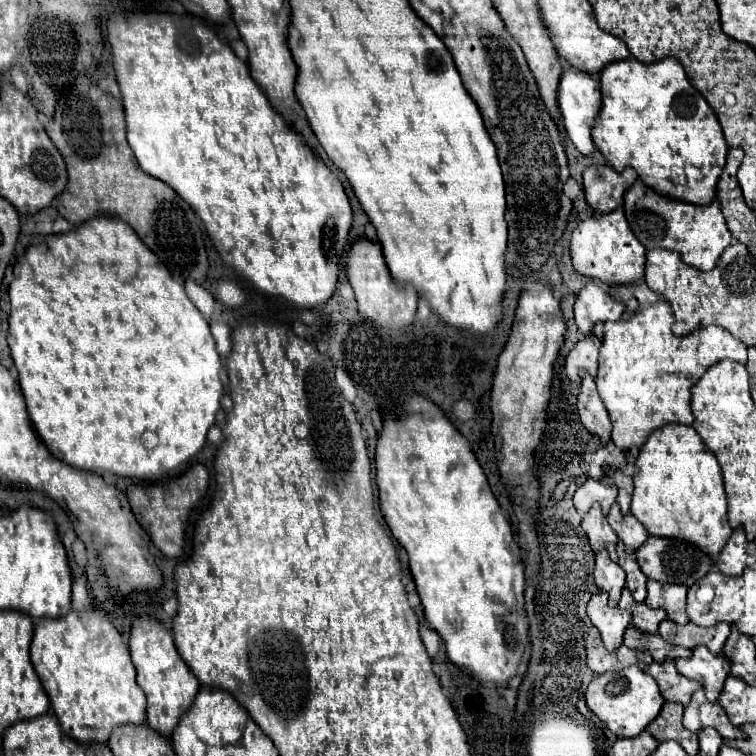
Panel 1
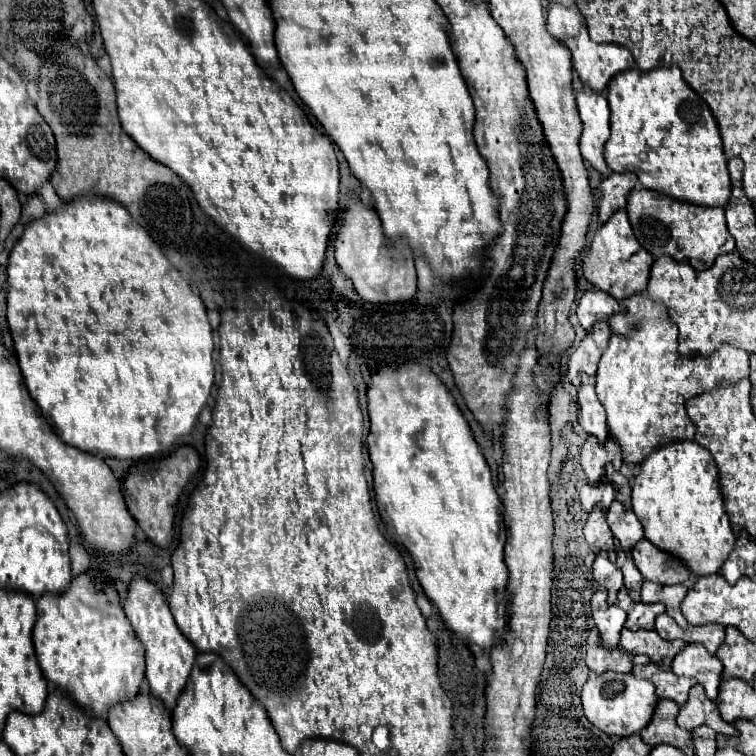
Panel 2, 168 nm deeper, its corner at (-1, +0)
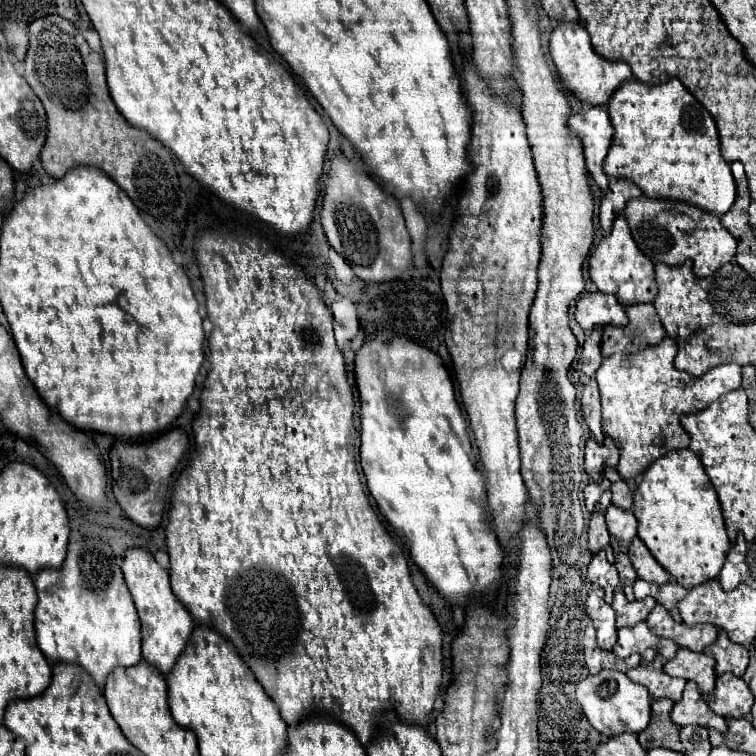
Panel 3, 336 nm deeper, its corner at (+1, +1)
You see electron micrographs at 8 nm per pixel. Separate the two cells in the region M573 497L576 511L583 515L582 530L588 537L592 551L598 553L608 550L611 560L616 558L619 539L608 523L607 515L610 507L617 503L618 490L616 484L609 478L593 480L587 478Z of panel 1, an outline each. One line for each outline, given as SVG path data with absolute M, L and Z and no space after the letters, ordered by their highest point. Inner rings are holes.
M587 478L573 497L576 511L581 515L586 515L586 512L591 509L592 505L600 505L601 510L605 515L608 515L610 507L617 503L618 490L616 484L609 478L601 480L593 480Z
M592 505L586 515L583 515L581 526L588 537L592 551L598 553L602 549L608 550L609 558L614 562L618 560L616 558L616 544L618 544L619 539L608 523L607 515L603 513L600 505Z

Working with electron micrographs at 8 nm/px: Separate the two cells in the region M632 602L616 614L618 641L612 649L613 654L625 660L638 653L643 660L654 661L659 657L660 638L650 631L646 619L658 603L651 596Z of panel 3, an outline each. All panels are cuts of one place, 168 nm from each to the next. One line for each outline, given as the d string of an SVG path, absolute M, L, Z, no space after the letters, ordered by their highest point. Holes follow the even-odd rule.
M644 597L642 600L633 600L627 603L621 612L616 614L617 628L633 627L638 623L646 622L651 610L658 605L654 597Z
M641 622L633 627L618 628L618 641L612 651L623 660L638 653L643 660L650 662L659 657L659 648L660 638L650 631L647 622Z

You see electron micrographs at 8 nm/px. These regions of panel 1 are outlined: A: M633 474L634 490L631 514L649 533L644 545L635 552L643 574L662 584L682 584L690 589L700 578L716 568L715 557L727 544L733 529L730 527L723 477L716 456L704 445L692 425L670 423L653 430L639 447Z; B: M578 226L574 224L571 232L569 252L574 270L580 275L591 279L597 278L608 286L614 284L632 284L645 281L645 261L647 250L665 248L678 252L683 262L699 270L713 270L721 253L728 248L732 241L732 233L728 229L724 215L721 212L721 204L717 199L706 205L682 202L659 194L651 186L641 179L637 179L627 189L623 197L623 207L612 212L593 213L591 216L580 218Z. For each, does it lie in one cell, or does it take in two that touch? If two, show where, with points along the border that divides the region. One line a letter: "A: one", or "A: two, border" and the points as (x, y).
A: two, border (649, 535), (676, 537), (689, 541), (714, 557)
B: two, border (623, 207), (625, 219), (631, 231), (647, 249)

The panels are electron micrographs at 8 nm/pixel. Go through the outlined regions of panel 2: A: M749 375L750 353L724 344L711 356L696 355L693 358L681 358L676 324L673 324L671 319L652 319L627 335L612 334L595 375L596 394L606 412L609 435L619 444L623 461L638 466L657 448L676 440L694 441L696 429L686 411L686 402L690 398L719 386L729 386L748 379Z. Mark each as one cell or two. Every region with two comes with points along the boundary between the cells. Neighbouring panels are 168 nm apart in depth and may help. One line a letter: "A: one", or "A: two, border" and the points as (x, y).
A: one

